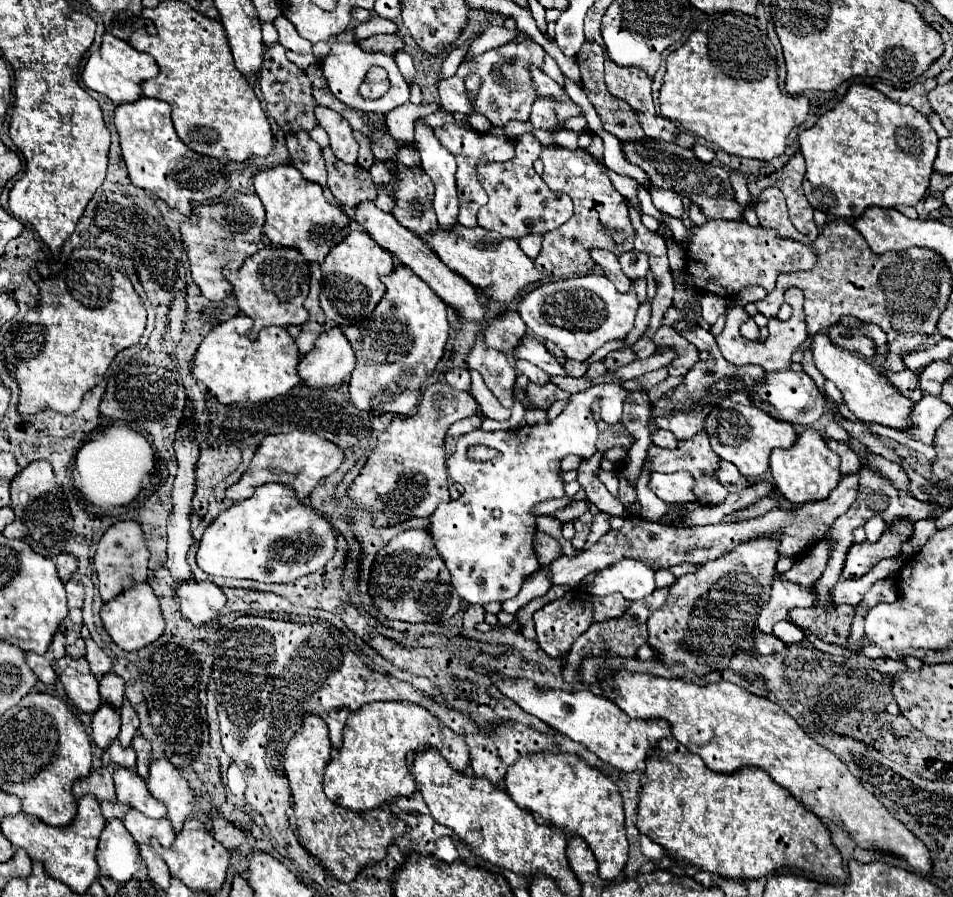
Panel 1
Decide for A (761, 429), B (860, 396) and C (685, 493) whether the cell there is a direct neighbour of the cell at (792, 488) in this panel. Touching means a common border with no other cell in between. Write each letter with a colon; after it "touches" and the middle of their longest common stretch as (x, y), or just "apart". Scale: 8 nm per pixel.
A: touches (780, 447)
B: apart
C: apart

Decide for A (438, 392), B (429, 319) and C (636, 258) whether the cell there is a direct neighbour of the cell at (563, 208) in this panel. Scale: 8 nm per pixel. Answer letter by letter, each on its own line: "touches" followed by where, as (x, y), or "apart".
A: apart
B: apart
C: apart

